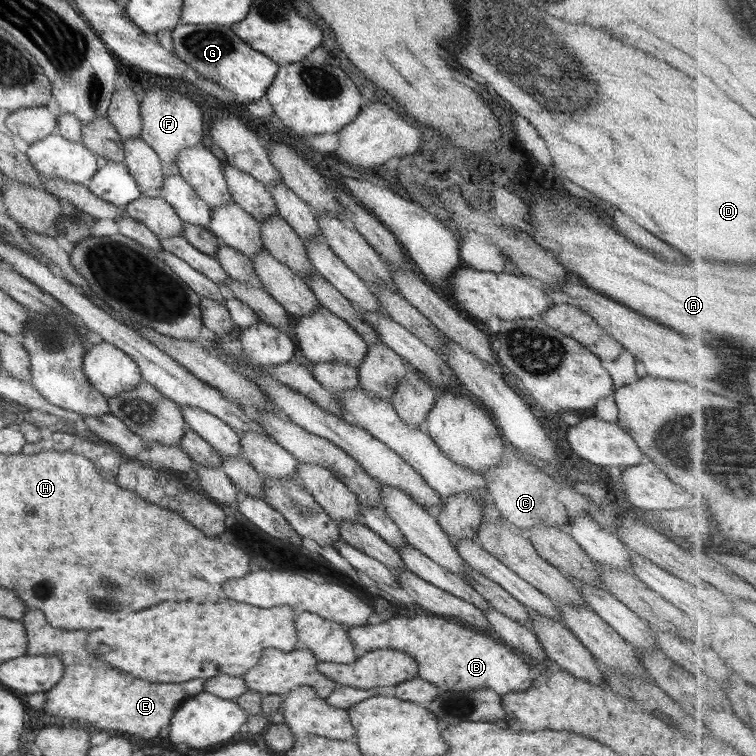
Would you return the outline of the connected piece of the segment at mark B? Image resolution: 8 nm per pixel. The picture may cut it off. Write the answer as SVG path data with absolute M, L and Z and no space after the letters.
M429 613L415 615L414 617L399 617L392 618L388 622L382 622L382 624L376 624L376 626L372 624L372 626L362 625L358 628L350 627L348 628L348 635L350 635L350 641L354 642L354 650L359 658L376 649L396 649L408 653L419 664L419 678L434 684L439 689L439 694L444 692L469 692L470 690L487 688L502 696L528 690L534 683L532 674L530 674L533 666L524 662L523 656L519 656L519 653L510 646L497 642L494 636L489 635L488 632L468 627L460 622L438 615Z

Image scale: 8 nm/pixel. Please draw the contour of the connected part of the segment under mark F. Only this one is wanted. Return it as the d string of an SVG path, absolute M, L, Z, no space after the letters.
M150 86L146 90L146 96L140 100L140 112L143 120L143 127L140 137L146 141L158 153L160 160L176 164L176 155L180 150L201 144L202 134L204 134L204 120L200 106L190 100L186 94L174 92L166 86Z

